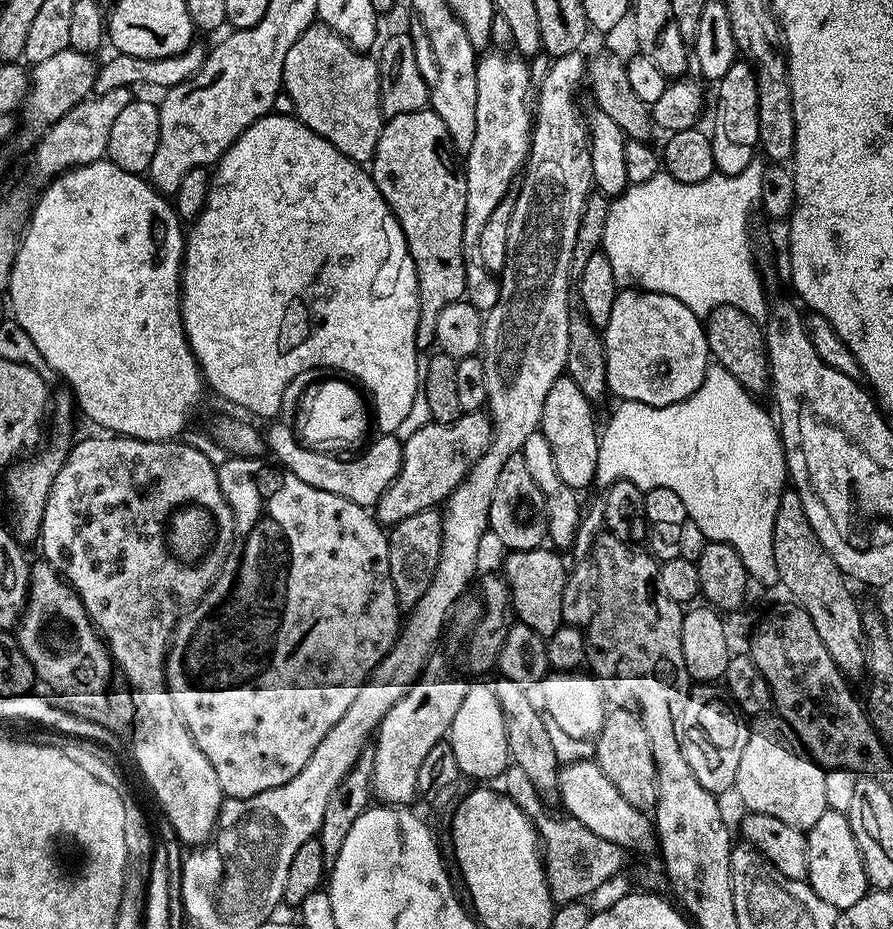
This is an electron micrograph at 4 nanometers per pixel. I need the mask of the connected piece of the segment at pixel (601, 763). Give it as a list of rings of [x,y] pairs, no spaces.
[[[612,708],[604,717],[599,735],[595,737],[596,765],[614,782],[618,794],[630,802],[630,806],[641,810],[652,810],[656,807],[658,786],[656,785],[656,767],[650,738],[646,738],[646,730],[642,730],[642,722],[633,712],[625,708]]]

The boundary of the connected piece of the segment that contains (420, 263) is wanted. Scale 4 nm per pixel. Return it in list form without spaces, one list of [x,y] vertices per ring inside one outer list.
[[[431,107],[418,110],[420,116],[413,116],[410,114],[398,114],[400,120],[395,120],[390,117],[386,120],[383,128],[380,129],[380,137],[376,143],[376,153],[372,155],[370,161],[370,175],[372,180],[378,186],[378,190],[382,194],[382,198],[390,206],[390,210],[394,214],[394,218],[398,222],[398,226],[402,230],[402,234],[406,238],[406,246],[408,253],[412,255],[412,261],[416,267],[416,277],[418,278],[418,294],[420,295],[420,317],[418,318],[418,330],[416,331],[416,347],[417,349],[424,350],[424,348],[432,348],[436,339],[436,323],[438,322],[438,314],[442,314],[442,310],[446,306],[450,306],[455,300],[465,299],[466,293],[464,286],[466,284],[466,249],[464,247],[464,223],[466,222],[466,182],[464,181],[463,171],[452,169],[452,160],[448,157],[450,153],[450,141],[446,134],[446,126],[442,122],[442,118],[438,118],[438,114],[433,112]]]

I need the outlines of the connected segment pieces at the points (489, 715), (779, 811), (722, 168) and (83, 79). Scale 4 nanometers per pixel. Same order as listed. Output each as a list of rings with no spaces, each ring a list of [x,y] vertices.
[[[469,683],[466,696],[454,714],[452,729],[446,740],[452,745],[459,771],[466,777],[473,776],[476,782],[492,782],[510,763],[506,742],[506,722],[502,718],[502,706],[494,694],[491,683]]]
[[[756,730],[749,731],[748,741],[742,749],[742,762],[738,762],[734,792],[740,795],[740,800],[748,812],[770,814],[770,818],[778,818],[778,822],[786,822],[786,826],[807,830],[814,826],[814,822],[818,822],[818,818],[822,818],[824,812],[829,811],[825,795],[825,769],[807,755],[797,752],[787,748],[780,736],[771,736],[768,732]]]
[[[730,63],[723,69],[716,88],[716,117],[712,120],[712,140],[716,172],[722,176],[737,176],[754,163],[760,135],[758,134],[758,84],[753,65]]]
[[[71,46],[62,54],[53,54],[46,62],[31,65],[30,83],[26,103],[23,105],[24,120],[32,128],[47,130],[58,118],[62,118],[74,106],[93,95],[92,87],[96,81],[97,61],[89,53],[76,52]]]

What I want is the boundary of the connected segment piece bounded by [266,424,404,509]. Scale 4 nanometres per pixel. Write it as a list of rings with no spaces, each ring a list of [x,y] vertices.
[[[276,424],[266,432],[266,444],[287,471],[293,472],[306,486],[314,486],[318,490],[326,490],[330,494],[338,494],[350,502],[371,509],[382,498],[384,491],[392,485],[394,478],[400,472],[400,463],[404,453],[404,445],[392,434],[377,435],[372,445],[369,443],[363,449],[357,460],[340,460],[339,455],[326,452],[315,452],[299,443],[293,429],[284,424]]]

